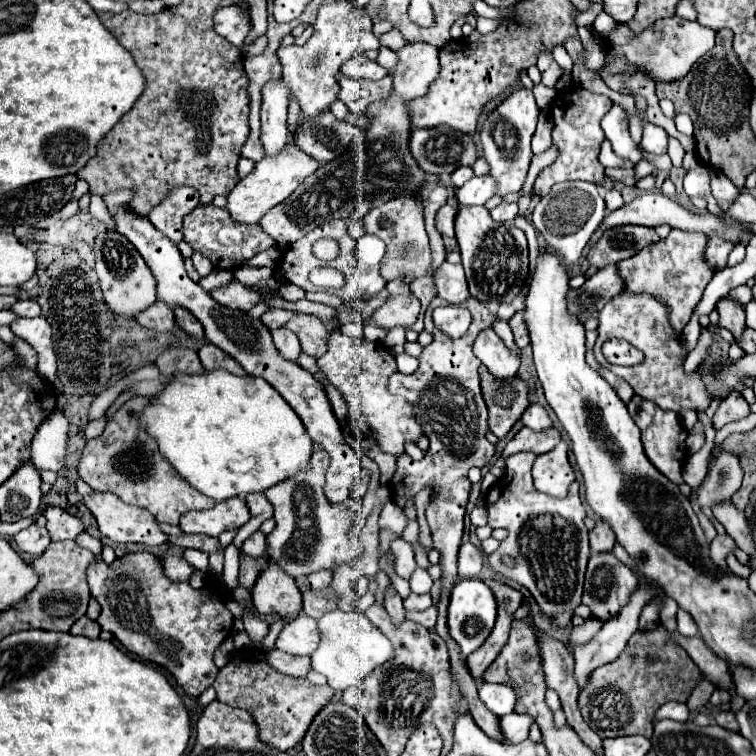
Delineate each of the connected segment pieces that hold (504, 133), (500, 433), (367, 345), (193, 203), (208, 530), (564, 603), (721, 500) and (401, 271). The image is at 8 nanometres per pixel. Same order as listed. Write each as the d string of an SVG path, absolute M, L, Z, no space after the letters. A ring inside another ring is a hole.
M517 88L507 100L503 100L481 126L481 144L485 158L491 166L489 174L497 180L497 194L505 196L509 192L519 192L531 162L531 136L535 132L539 108L535 104L533 92L527 88Z
M479 366L479 380L485 404L489 408L489 430L501 440L529 406L527 384L519 376L499 380L491 376L485 366Z
M335 330L329 338L327 354L317 358L317 364L343 398L357 398L361 402L361 416L369 424L373 438L385 452L399 456L405 442L417 442L423 436L423 428L415 418L413 406L405 398L393 396L387 388L387 380L397 372L397 364L395 356L383 344L375 344L365 338L351 340L343 332Z
M175 188L149 216L149 222L175 244L183 242L183 216L199 204L199 194L193 188Z
M229 498L211 510L187 512L181 516L181 530L187 534L219 536L225 530L239 530L249 520L249 508L241 498Z
M531 452L507 456L505 474L489 490L489 526L507 530L507 538L501 542L499 550L487 556L487 560L495 572L525 586L543 614L565 628L571 624L573 610L581 604L585 566L589 560L589 532L583 524L585 508L579 498L577 482L569 488L565 498L553 498L535 490L531 478L535 458L537 456ZM503 556L511 556L515 566L505 566Z
M719 452L707 470L701 486L691 490L691 496L699 498L701 508L713 508L715 504L729 504L731 496L741 488L743 468L739 456L733 452Z
M393 198L377 208L371 208L367 212L367 216L363 218L363 230L367 234L373 234L377 238L381 238L387 244L387 253L383 260L383 278L389 282L395 278L405 280L407 284L411 284L411 280L423 276L431 264L431 250L429 250L429 238L423 226L423 204L419 204L417 198ZM407 246L411 246L411 252L415 252L415 256L407 256L407 260L403 260L403 256L407 254Z

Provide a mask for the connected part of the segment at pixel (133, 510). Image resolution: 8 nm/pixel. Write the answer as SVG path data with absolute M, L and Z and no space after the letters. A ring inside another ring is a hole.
M95 492L91 496L85 496L83 500L85 500L85 506L91 510L91 514L97 518L97 524L99 524L99 530L103 532L103 536L107 536L111 542L145 544L145 546L161 546L167 542L167 534L161 532L157 520L145 508L125 504L123 500L115 498L109 492Z

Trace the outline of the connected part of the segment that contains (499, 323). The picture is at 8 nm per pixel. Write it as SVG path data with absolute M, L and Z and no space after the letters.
M495 318L495 322L493 322L493 330L497 332L497 336L505 342L505 346L515 354L515 356L521 356L521 350L515 346L515 342L513 342L513 332L511 332L511 328L509 328L509 322L507 320L501 320L501 318Z

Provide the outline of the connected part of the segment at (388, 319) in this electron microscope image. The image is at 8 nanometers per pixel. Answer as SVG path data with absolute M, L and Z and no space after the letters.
M411 294L411 296L395 296L389 298L381 308L377 308L371 316L371 320L381 326L381 328L395 328L395 326L403 326L403 328L411 328L419 316L419 300Z

